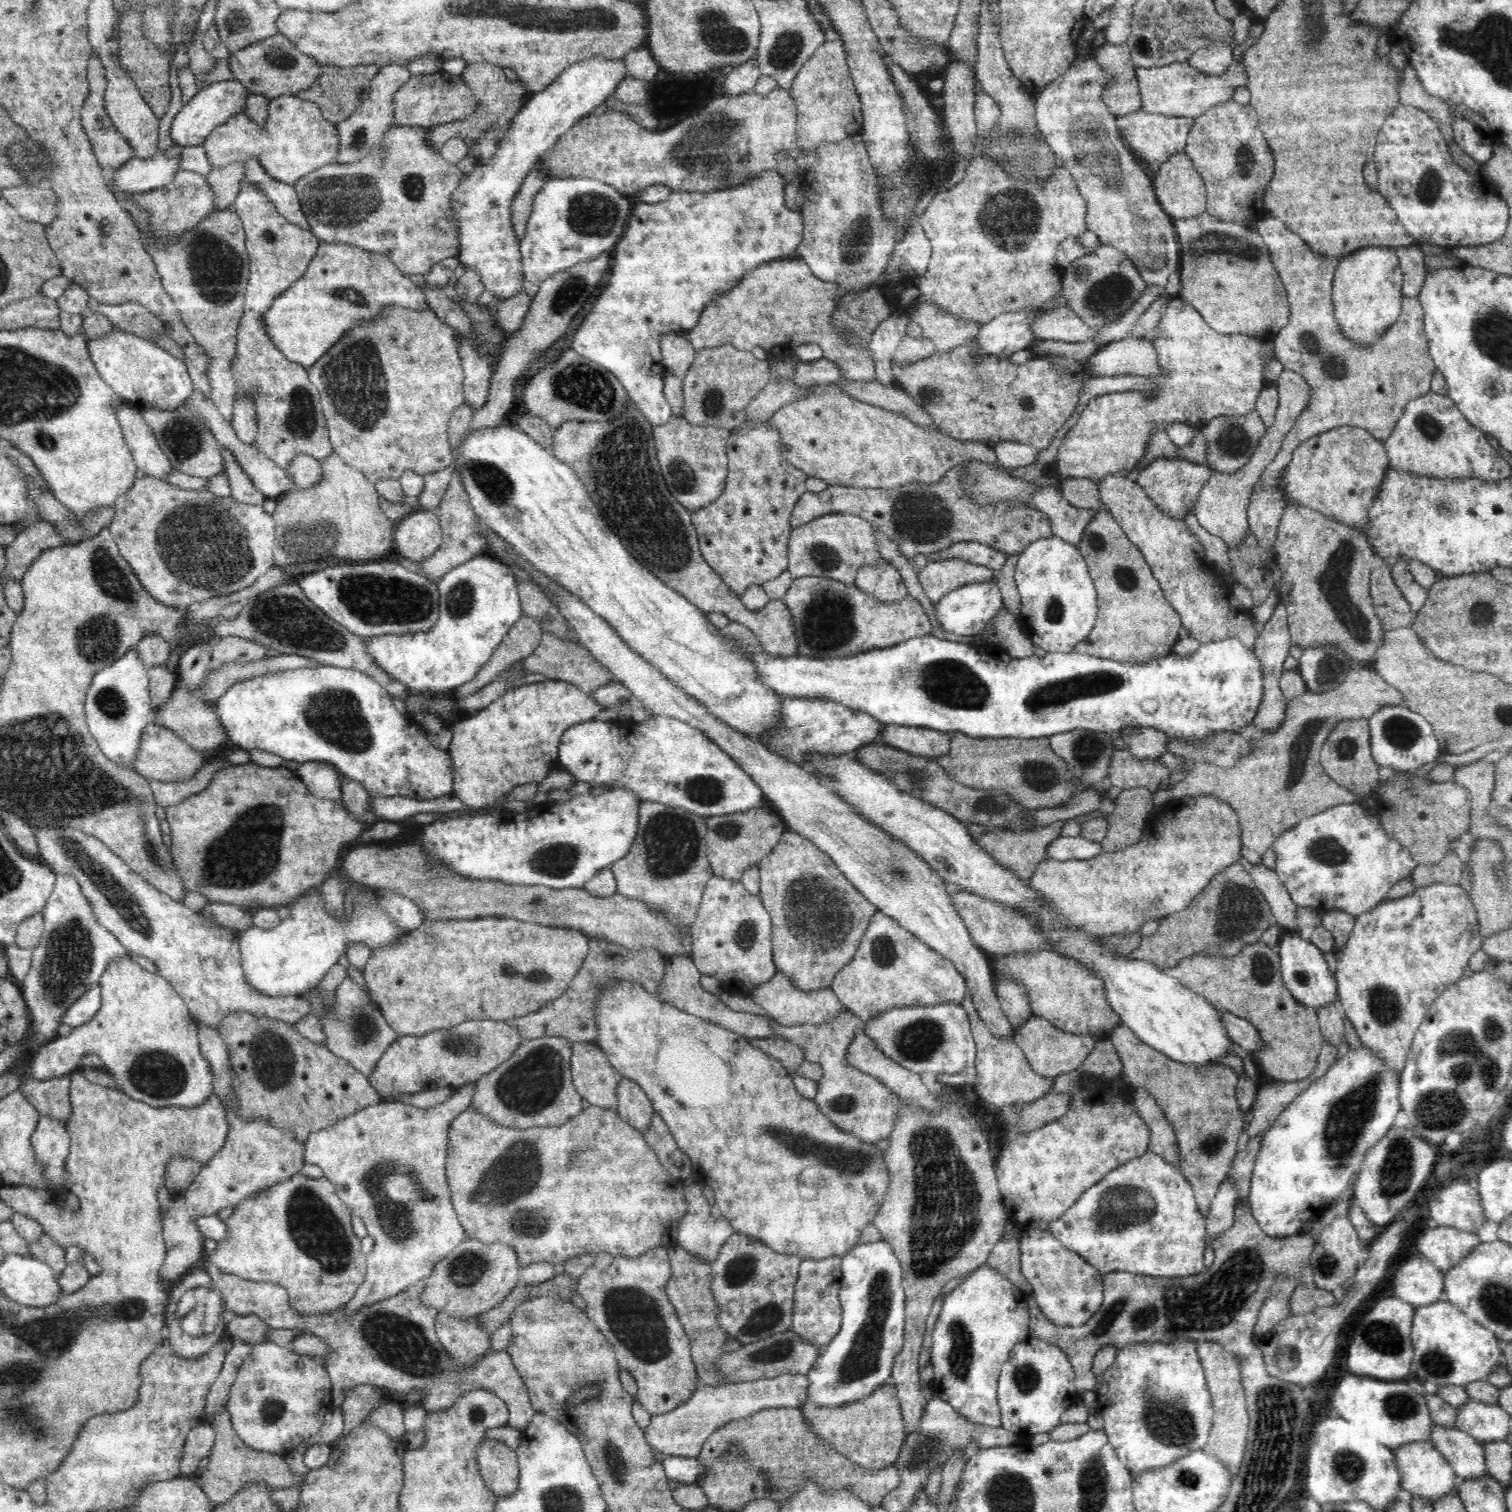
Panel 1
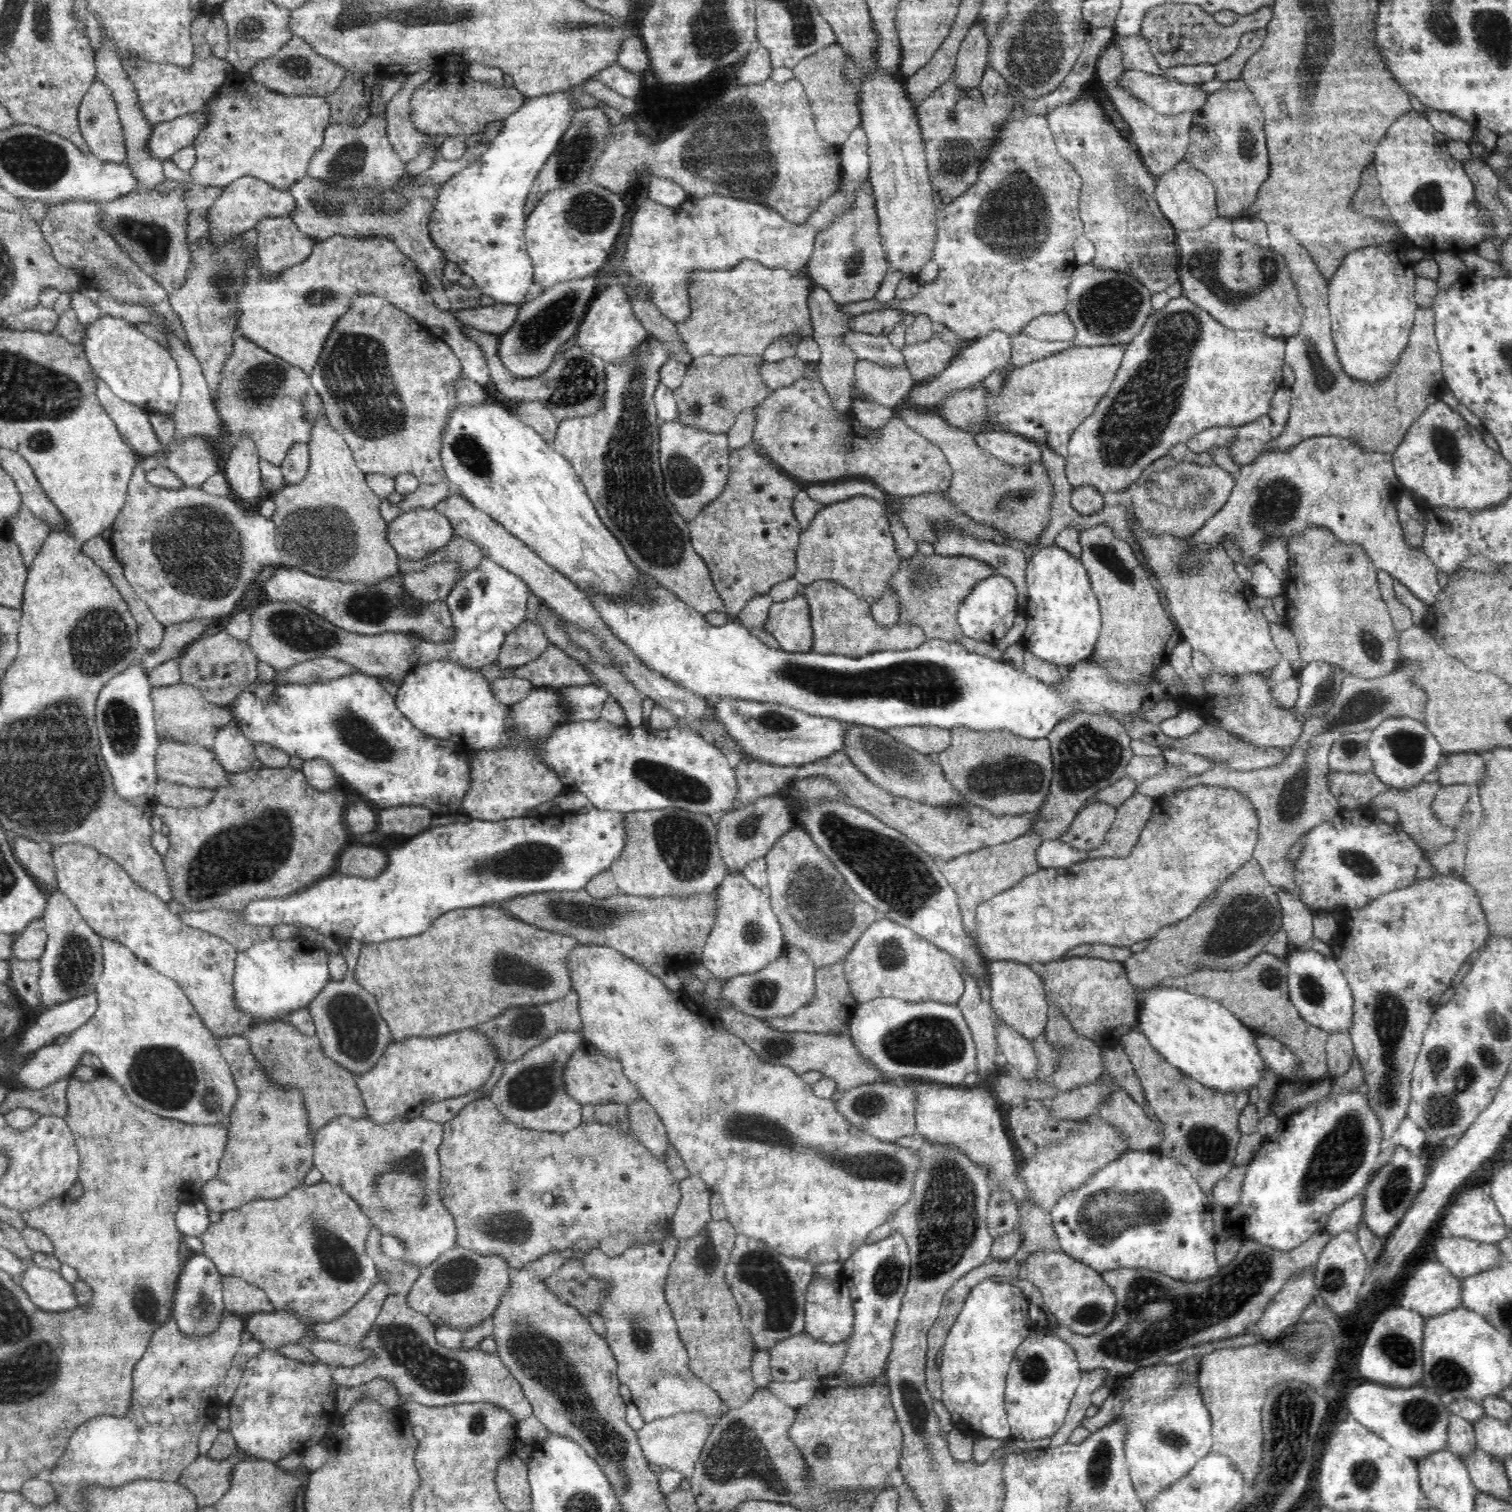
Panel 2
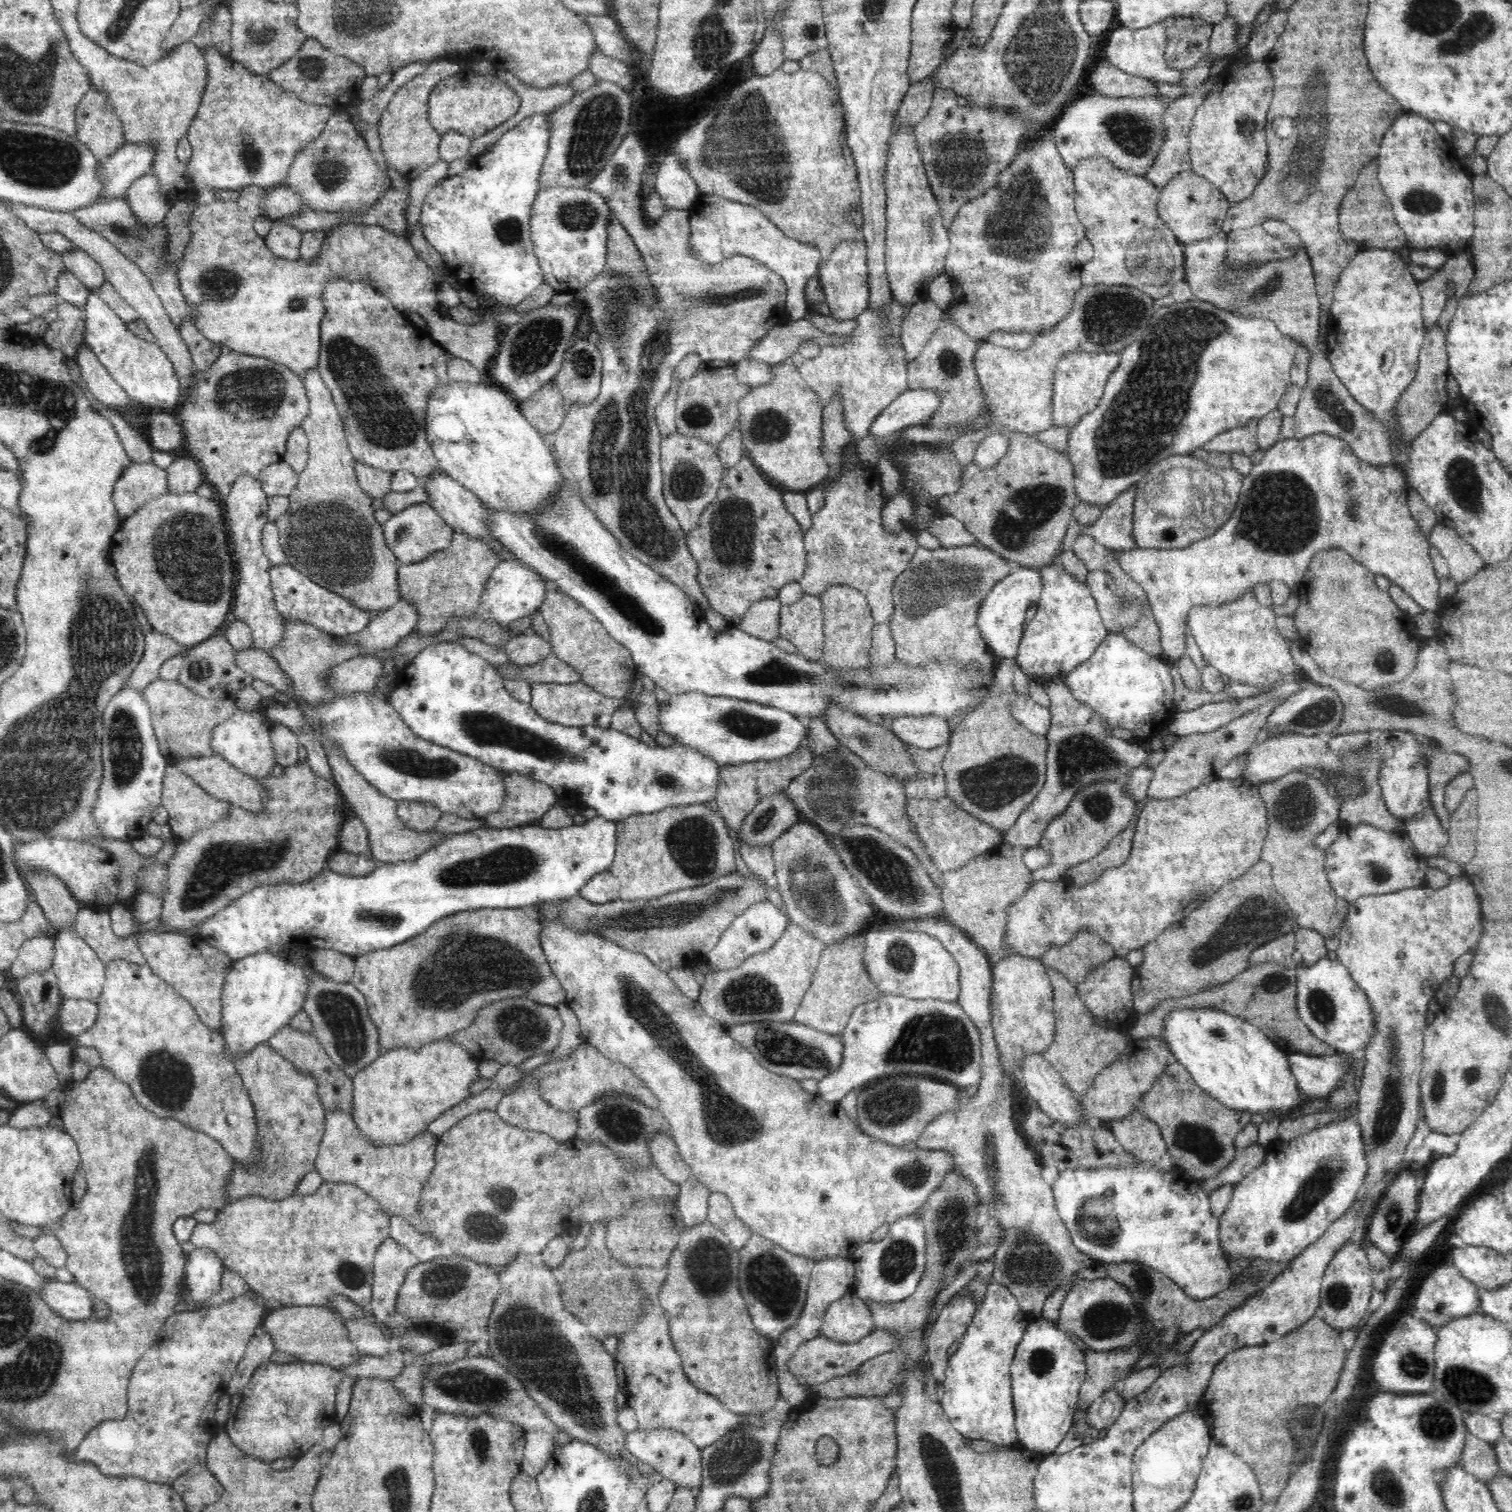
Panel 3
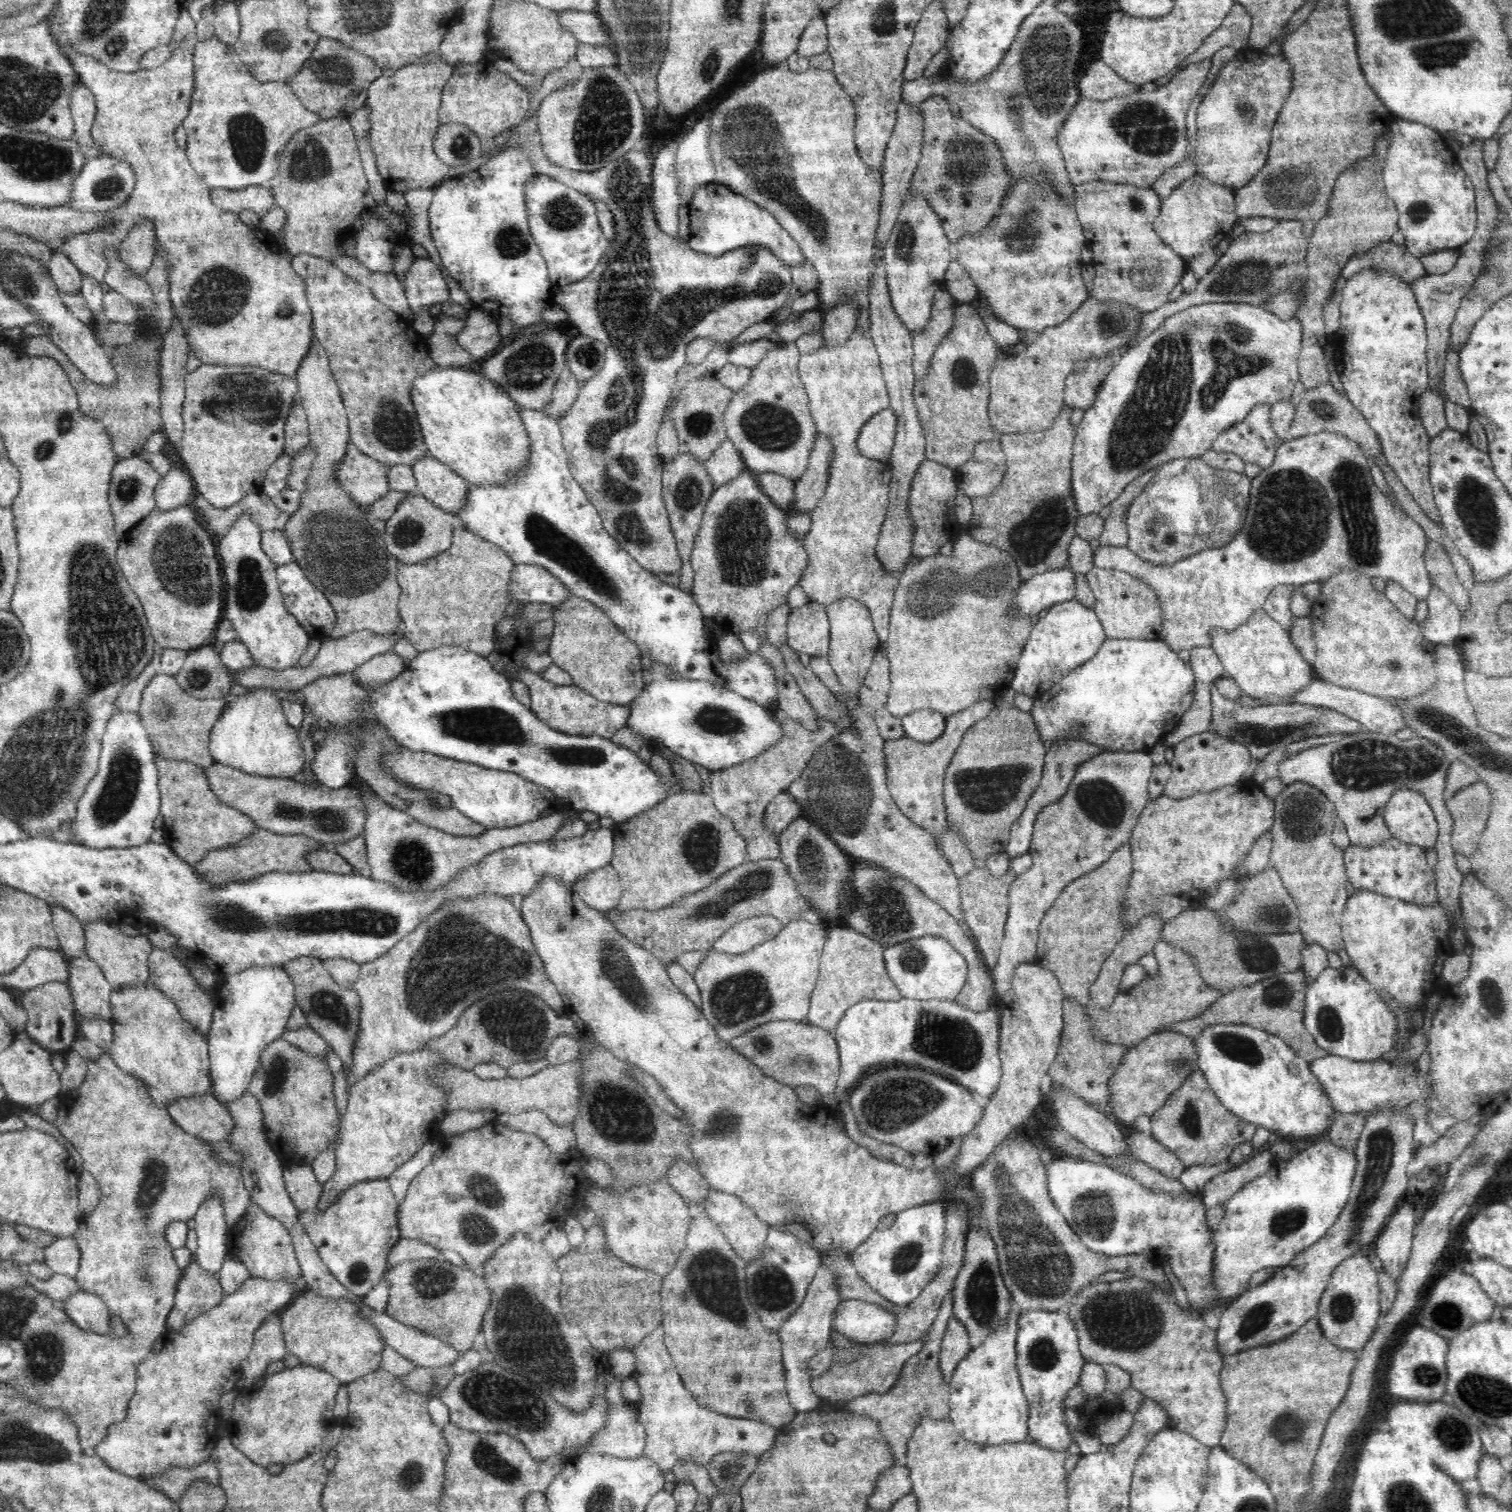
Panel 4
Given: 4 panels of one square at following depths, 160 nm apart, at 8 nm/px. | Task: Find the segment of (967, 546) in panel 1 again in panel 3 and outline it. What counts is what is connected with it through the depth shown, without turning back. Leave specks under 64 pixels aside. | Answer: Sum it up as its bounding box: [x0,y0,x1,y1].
[927,514,979,548]

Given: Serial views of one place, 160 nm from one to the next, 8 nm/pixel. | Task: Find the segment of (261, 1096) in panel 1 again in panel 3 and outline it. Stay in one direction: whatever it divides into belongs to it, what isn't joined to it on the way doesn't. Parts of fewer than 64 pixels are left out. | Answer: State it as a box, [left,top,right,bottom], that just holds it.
[267,1026,354,1114]

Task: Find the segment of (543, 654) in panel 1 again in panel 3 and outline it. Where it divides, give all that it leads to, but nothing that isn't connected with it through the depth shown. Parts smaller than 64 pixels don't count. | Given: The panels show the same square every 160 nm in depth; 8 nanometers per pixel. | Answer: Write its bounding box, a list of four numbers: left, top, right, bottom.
[495,651,581,685]

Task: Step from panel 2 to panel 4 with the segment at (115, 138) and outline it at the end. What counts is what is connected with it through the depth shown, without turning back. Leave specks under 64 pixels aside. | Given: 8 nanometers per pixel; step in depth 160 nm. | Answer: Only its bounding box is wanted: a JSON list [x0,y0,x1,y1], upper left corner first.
[70,82,98,149]

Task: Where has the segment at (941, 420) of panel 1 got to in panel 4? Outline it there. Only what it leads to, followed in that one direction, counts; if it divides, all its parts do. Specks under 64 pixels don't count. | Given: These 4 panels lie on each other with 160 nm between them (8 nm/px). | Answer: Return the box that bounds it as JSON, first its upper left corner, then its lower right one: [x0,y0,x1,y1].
[728,332,1114,410]

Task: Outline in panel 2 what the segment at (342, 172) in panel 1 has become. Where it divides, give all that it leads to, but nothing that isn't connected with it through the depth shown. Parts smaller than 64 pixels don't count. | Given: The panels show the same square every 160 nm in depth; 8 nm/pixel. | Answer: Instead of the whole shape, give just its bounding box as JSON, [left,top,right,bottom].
[289,173,450,311]

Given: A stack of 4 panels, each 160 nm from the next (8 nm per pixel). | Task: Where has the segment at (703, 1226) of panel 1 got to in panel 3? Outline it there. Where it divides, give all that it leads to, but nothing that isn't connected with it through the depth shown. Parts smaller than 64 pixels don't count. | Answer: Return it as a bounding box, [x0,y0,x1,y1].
[676,1177,710,1228]

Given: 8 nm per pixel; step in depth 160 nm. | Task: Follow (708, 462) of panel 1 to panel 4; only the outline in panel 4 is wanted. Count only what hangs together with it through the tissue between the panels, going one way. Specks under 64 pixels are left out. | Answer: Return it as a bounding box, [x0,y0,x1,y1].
[661,452,715,593]

